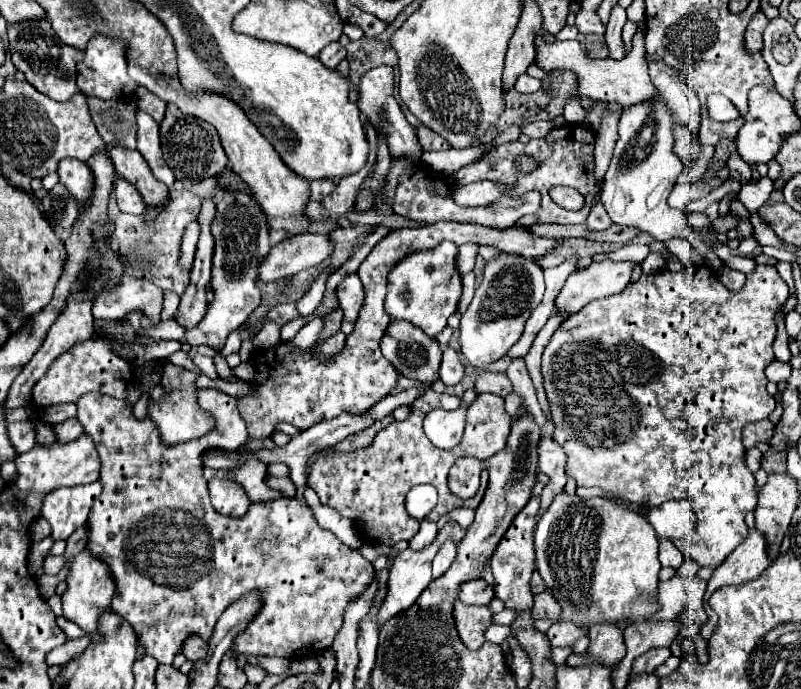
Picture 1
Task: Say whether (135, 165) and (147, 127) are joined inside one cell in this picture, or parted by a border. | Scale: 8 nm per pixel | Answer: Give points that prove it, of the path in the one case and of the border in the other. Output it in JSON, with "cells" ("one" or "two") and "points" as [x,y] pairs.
{"cells":"two","points":[[137,150],[148,162],[156,179],[165,183],[170,189]]}

